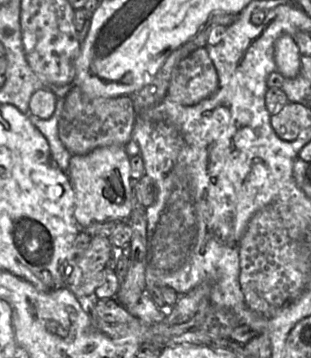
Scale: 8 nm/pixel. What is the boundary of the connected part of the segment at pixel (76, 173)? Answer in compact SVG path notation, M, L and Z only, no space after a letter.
M104 146L85 155L72 155L68 176L75 194L74 216L80 228L94 222L128 221L133 211L134 182L130 177L130 157L124 147Z

